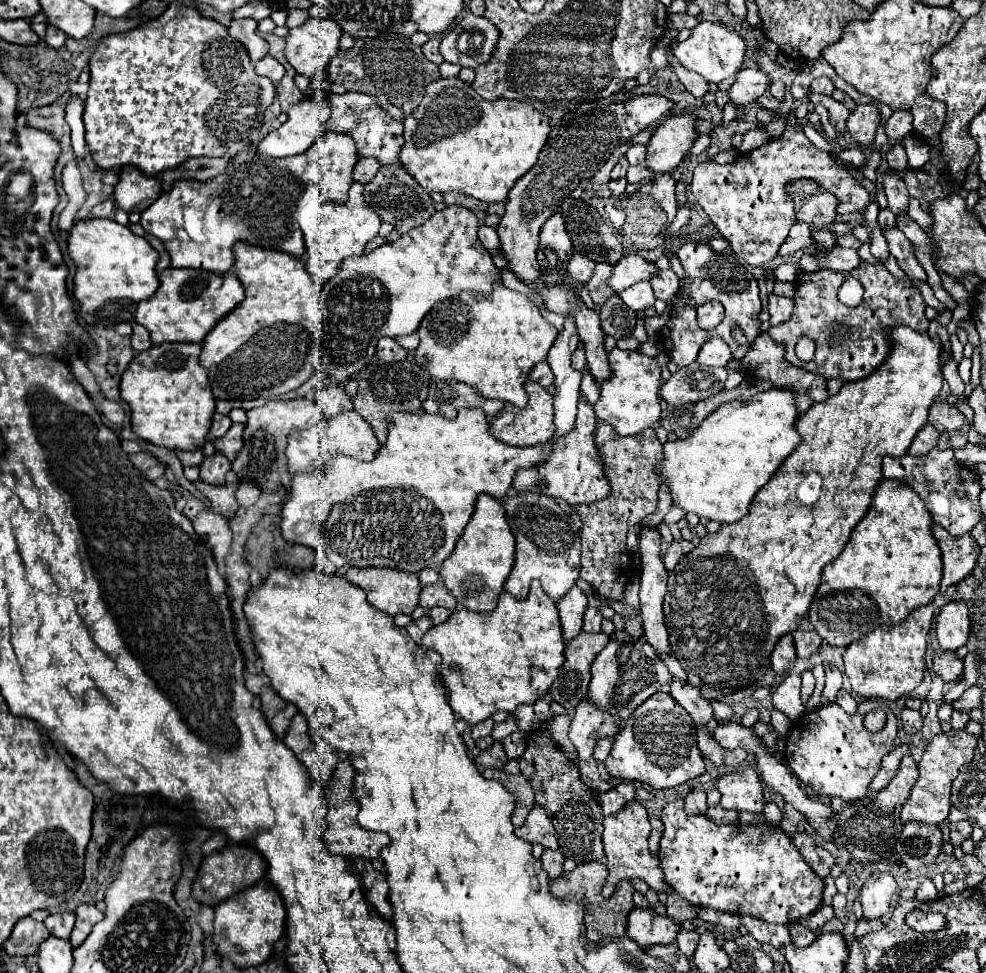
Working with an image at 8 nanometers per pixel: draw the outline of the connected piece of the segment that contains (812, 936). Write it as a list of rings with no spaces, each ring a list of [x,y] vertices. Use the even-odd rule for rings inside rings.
[[[790,924],[790,938],[792,938],[792,942],[796,944],[796,946],[800,946],[800,948],[804,948],[804,946],[808,946],[808,944],[812,944],[814,940],[816,940],[816,932],[812,932],[812,930],[808,930],[808,928],[804,928],[802,924]]]

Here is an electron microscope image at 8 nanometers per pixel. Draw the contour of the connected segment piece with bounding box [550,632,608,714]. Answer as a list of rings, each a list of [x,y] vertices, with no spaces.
[[[580,632],[568,644],[566,662],[550,688],[552,700],[564,706],[568,714],[586,698],[590,684],[590,664],[596,654],[604,648],[604,644],[608,644],[608,636],[604,632]]]

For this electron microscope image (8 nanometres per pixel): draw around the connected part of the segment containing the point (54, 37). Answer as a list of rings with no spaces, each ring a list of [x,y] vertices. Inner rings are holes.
[[[48,24],[48,32],[46,32],[46,42],[52,46],[52,48],[60,48],[64,42],[66,42],[66,34],[60,30],[60,28],[54,28],[52,24]]]

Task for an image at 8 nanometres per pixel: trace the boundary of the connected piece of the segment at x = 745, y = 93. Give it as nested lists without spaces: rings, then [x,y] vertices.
[[[752,68],[740,70],[736,76],[738,78],[730,88],[730,100],[736,102],[738,106],[756,102],[766,92],[766,88],[770,84],[768,74],[764,74],[760,70],[752,70]]]

